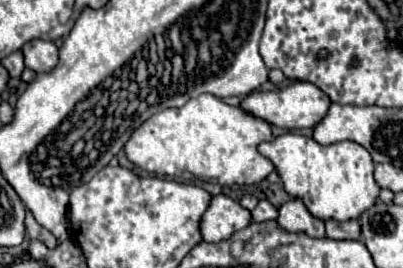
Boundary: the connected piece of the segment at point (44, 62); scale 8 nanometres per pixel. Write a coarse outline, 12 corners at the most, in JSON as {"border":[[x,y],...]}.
{"border":[[32,39],[22,45],[24,65],[32,71],[52,71],[58,47]]}

